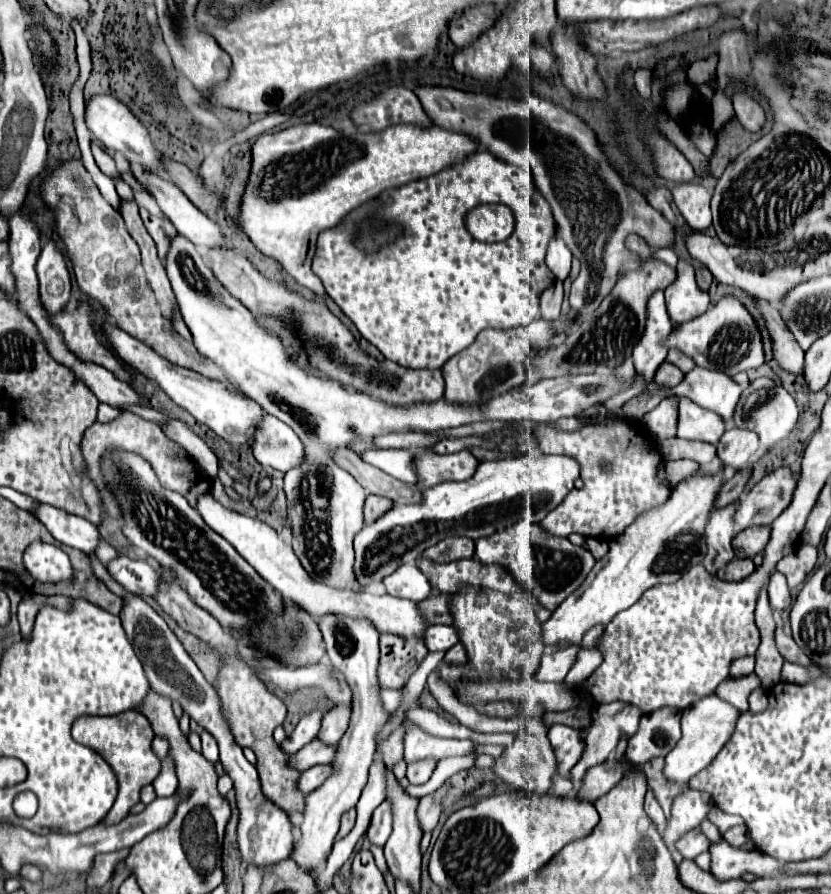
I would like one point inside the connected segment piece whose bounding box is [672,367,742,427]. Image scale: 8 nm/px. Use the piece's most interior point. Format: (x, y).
(713, 390)

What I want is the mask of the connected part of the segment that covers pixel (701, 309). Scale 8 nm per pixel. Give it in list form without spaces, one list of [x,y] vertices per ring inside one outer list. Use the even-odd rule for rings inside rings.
[[[678,261],[676,273],[676,281],[668,285],[664,293],[670,321],[674,325],[680,325],[692,317],[698,317],[700,313],[706,313],[710,297],[698,287],[694,279],[694,267],[690,263]]]

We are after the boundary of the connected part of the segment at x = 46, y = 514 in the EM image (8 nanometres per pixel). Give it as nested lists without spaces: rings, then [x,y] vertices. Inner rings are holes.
[[[40,505],[36,517],[48,527],[56,541],[80,549],[86,555],[92,555],[102,541],[100,531],[90,521],[78,515],[68,515],[66,511],[56,509],[52,505]]]

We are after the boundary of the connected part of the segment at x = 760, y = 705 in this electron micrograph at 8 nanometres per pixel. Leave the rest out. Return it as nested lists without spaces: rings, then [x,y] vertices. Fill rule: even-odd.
[[[754,689],[748,698],[750,711],[762,711],[766,705],[768,705],[768,699],[766,699],[766,691],[764,689]]]

